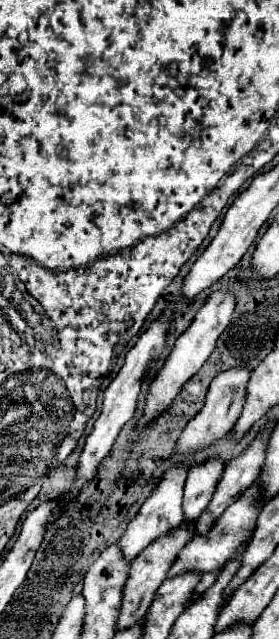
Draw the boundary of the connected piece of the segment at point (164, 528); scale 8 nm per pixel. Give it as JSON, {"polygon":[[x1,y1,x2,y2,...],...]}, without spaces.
{"polygon":[[176,465,170,471,166,471,164,479,156,485,154,493,142,505,140,513,128,523,128,529,124,531,124,535,118,541,118,547,126,561,134,561,140,555,140,551,144,551,150,543,154,543,156,539,160,539,160,537,168,535,170,531,174,531,176,527,180,527,180,523,182,523,182,487,186,481,186,473,188,473,186,465]]}

